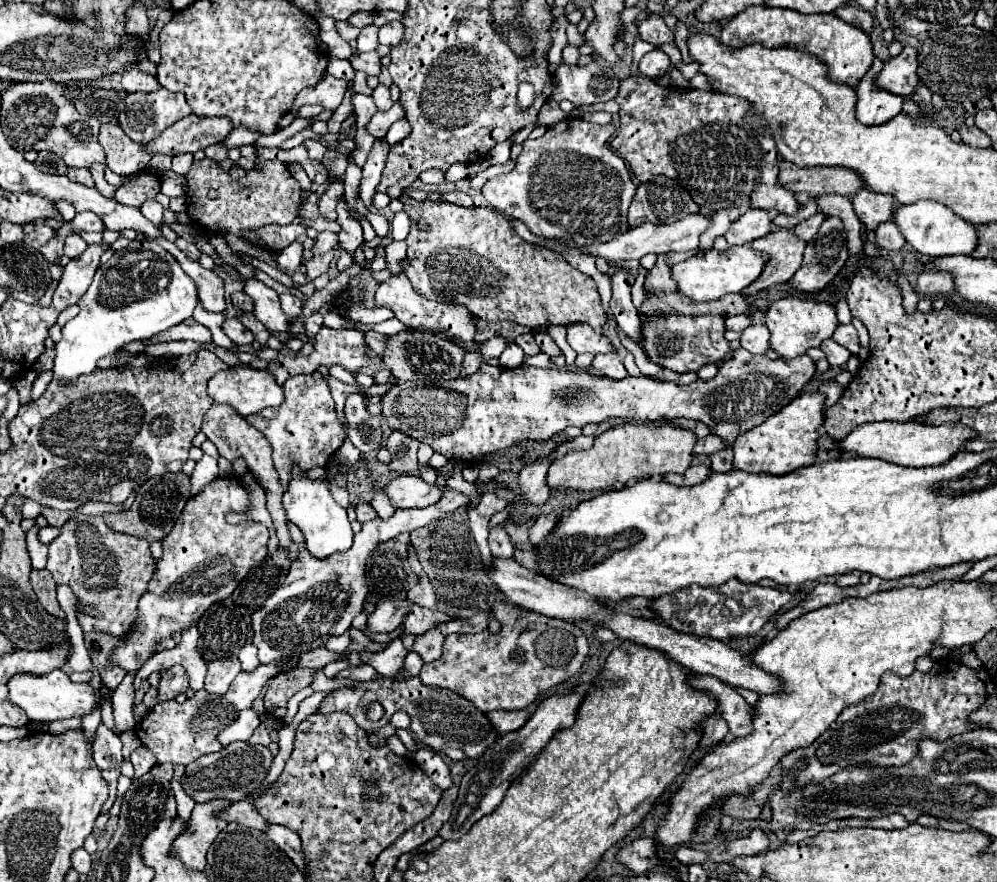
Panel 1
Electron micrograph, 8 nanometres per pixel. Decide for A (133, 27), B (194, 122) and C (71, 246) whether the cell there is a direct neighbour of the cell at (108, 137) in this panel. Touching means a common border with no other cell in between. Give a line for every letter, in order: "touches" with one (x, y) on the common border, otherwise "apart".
A: apart
B: touches (146, 150)
C: apart

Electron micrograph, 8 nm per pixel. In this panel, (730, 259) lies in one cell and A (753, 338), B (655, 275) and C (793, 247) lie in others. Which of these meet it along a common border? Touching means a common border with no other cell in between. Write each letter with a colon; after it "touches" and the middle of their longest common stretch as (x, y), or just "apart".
A: apart
B: touches (673, 278)
C: touches (761, 271)

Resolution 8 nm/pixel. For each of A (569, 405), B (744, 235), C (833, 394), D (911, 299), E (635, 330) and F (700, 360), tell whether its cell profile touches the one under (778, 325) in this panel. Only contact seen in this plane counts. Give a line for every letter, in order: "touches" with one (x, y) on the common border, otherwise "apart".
A: touches (793, 357)
B: apart
C: apart
D: apart
E: apart
F: apart

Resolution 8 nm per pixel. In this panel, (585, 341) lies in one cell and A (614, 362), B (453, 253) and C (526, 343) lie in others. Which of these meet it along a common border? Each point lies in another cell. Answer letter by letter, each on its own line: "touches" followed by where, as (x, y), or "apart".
A: touches (603, 353)
B: touches (587, 324)
C: apart

